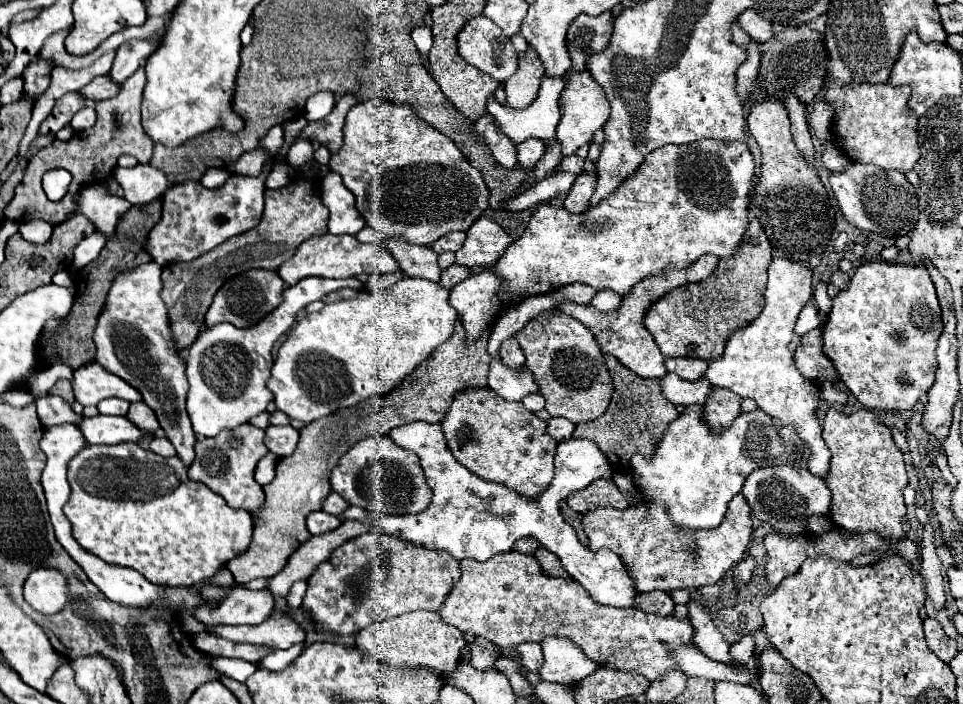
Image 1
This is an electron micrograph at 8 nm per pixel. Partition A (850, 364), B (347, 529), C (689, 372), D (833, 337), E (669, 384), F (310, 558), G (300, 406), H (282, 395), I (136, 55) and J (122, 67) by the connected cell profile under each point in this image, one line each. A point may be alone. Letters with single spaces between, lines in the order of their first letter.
A D
B F
C
E
G H
I J

